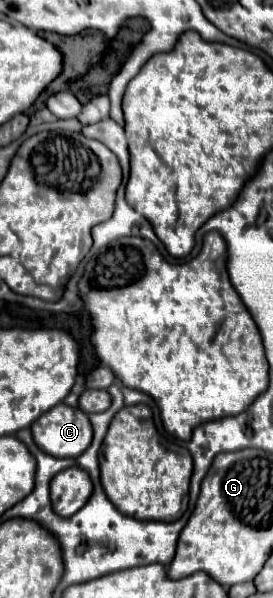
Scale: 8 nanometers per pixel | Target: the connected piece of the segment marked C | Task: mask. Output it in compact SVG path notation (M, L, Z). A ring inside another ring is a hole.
M60 403L32 423L34 443L54 457L78 457L92 439L92 427L80 409Z

